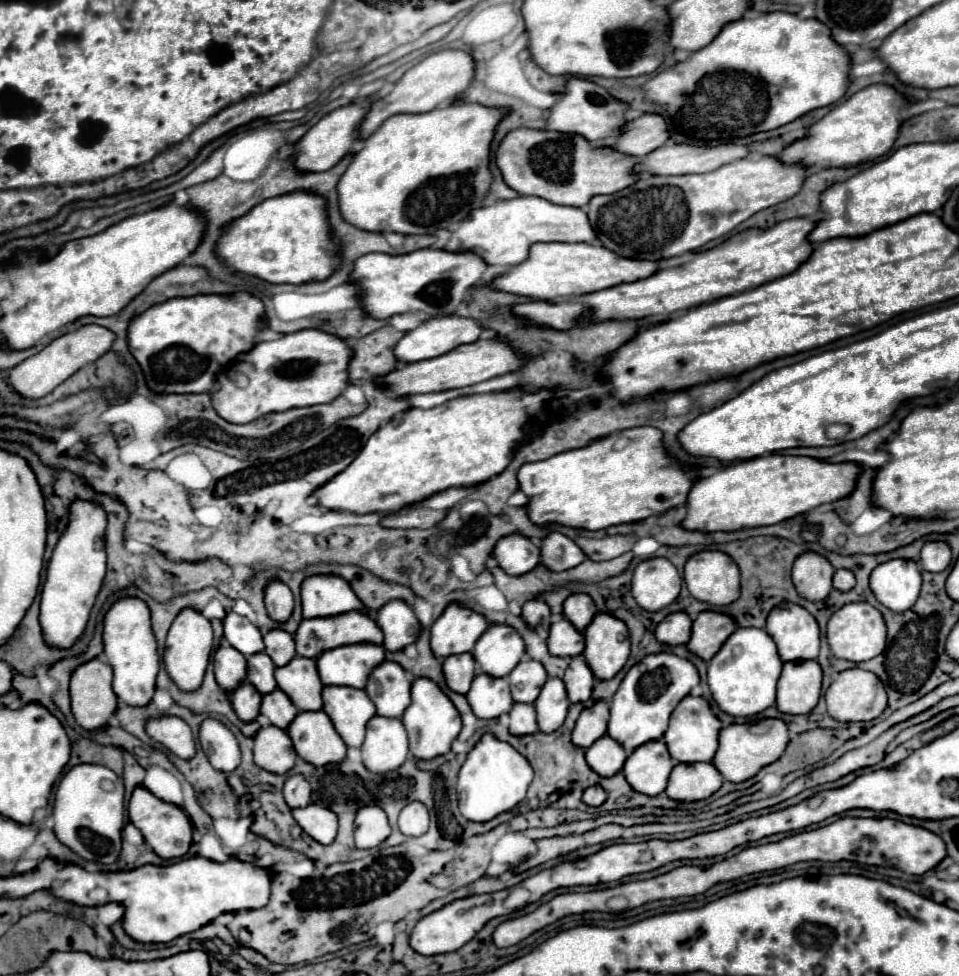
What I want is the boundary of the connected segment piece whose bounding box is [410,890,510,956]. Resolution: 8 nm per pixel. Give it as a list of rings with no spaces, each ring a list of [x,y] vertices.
[[[510,890],[470,896],[470,898],[462,898],[458,902],[450,902],[450,906],[444,906],[442,910],[436,910],[436,912],[424,916],[422,920],[418,920],[418,924],[414,926],[414,930],[410,934],[412,950],[416,950],[418,954],[424,954],[424,956],[434,956],[434,954],[454,952],[458,948],[462,948],[466,942],[470,942],[476,936],[476,932],[488,920],[506,914],[506,908],[504,908],[506,896],[510,896]]]

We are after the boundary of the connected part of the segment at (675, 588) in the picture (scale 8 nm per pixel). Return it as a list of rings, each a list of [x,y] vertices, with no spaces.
[[[650,558],[636,566],[632,578],[632,596],[646,612],[658,612],[670,606],[682,588],[678,570],[666,558]]]

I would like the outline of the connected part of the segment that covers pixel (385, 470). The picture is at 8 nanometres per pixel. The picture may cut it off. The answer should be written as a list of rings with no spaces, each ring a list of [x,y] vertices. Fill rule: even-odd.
[[[504,390],[454,398],[430,410],[410,408],[378,428],[350,466],[314,490],[318,506],[352,514],[398,512],[404,506],[418,504],[438,492],[482,484],[510,464],[516,442],[522,442],[522,418],[526,418],[526,414],[538,414],[538,418],[542,418],[542,414],[546,414],[544,402],[548,402],[550,396],[552,394],[522,394],[522,398],[514,398],[514,390]]]

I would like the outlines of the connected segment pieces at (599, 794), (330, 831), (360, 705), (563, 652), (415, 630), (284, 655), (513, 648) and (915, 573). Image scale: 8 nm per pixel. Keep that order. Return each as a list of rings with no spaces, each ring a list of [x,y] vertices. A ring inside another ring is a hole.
[[[592,786],[584,792],[582,796],[582,802],[588,804],[588,806],[600,806],[602,802],[606,800],[606,792],[600,788],[600,786]]]
[[[310,804],[306,808],[292,810],[292,816],[298,822],[298,826],[320,844],[330,844],[336,838],[338,818],[332,810],[326,810],[318,804]]]
[[[326,686],[322,700],[324,712],[346,746],[362,746],[366,724],[376,714],[368,694],[364,690],[350,690],[350,686]]]
[[[556,620],[550,626],[548,650],[552,656],[578,656],[584,652],[584,636],[568,620]]]
[[[388,602],[378,610],[376,624],[384,632],[384,648],[390,652],[404,650],[420,636],[420,622],[406,602]]]
[[[280,628],[270,630],[264,636],[264,646],[266,646],[264,652],[272,658],[276,666],[286,666],[296,656],[294,638],[286,630],[280,630]]]
[[[492,624],[478,638],[472,656],[480,664],[482,672],[494,678],[504,678],[522,660],[524,640],[514,628]]]
[[[912,560],[884,562],[874,574],[870,574],[870,590],[876,600],[894,612],[914,606],[920,594],[920,584],[922,576],[918,564]]]

